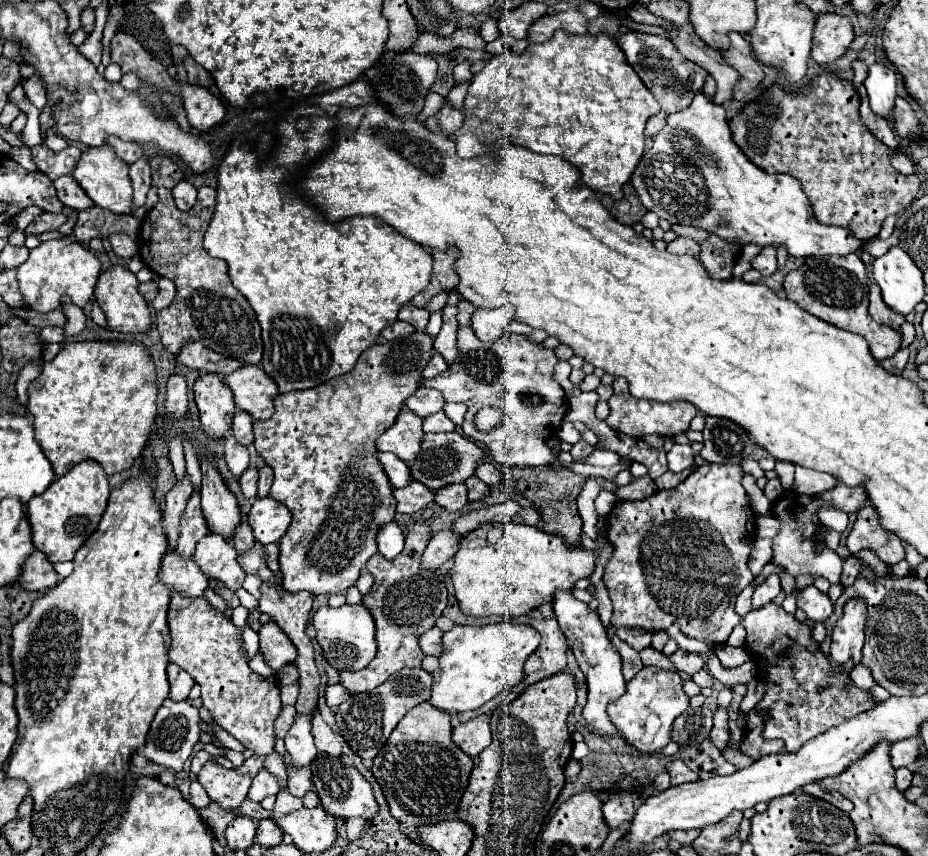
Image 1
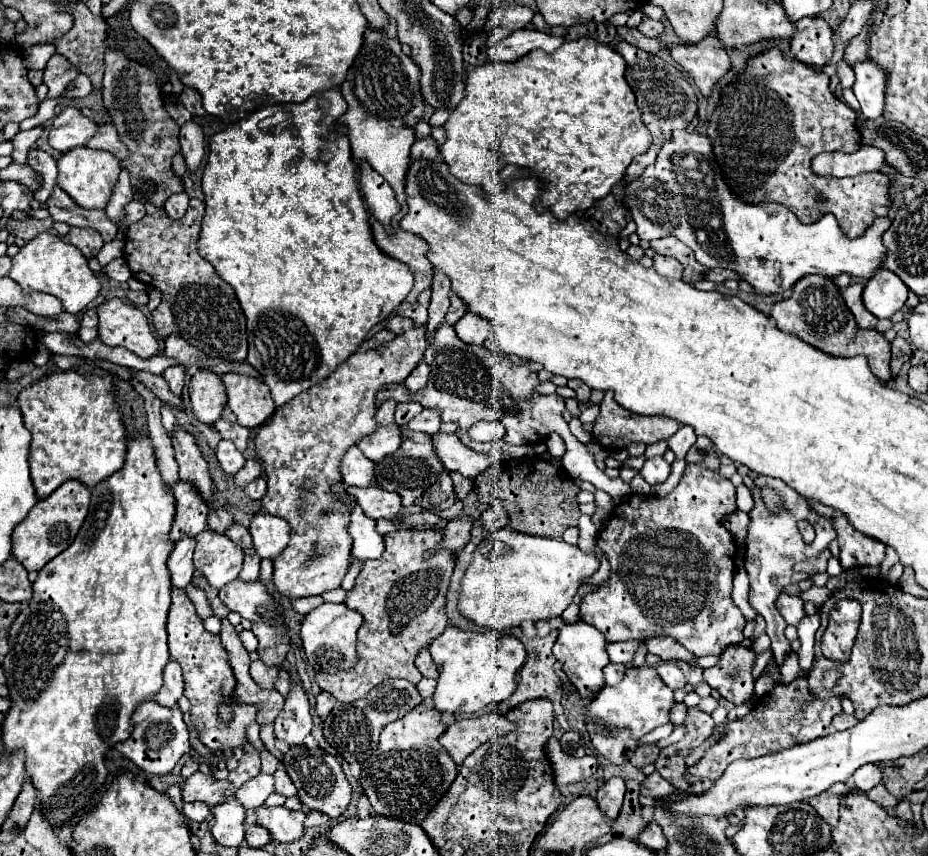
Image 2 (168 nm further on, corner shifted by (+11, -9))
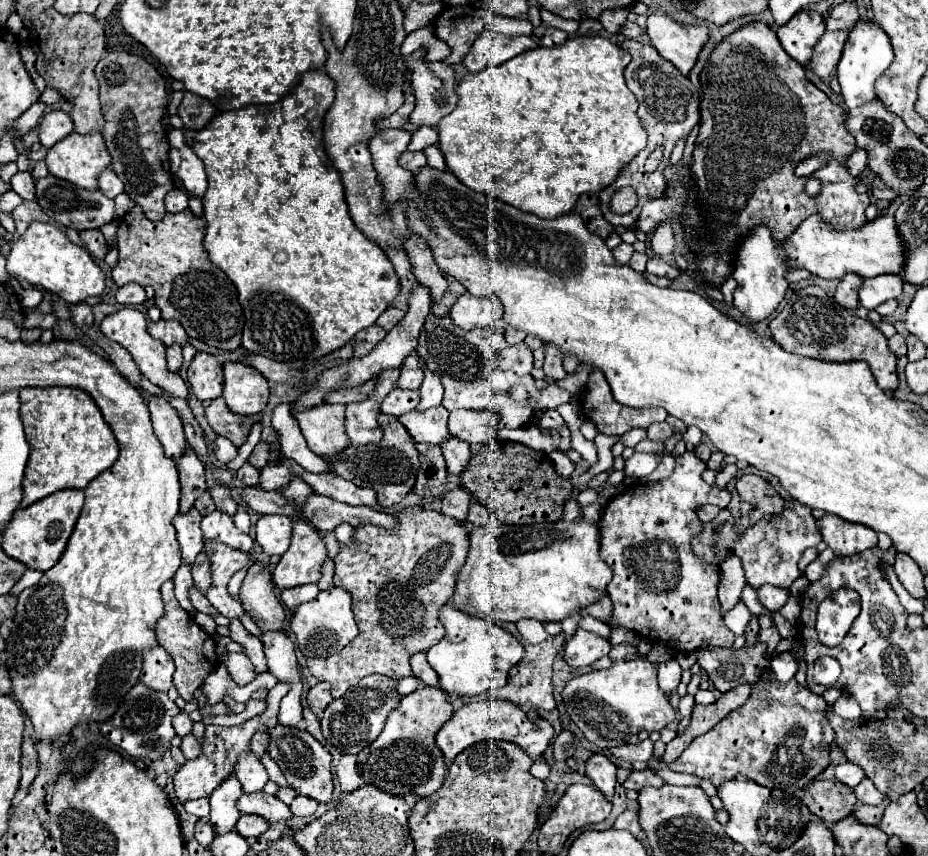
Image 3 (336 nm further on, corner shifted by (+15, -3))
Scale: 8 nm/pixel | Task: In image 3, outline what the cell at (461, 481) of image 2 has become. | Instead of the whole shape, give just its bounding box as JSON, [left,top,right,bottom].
[442,437,470,475]

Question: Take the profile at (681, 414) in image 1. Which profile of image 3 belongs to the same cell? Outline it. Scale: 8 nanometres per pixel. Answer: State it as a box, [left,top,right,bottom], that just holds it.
[582,369,668,435]

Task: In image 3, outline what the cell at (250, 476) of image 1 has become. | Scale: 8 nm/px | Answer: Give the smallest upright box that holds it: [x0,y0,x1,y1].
[248,443,270,469]

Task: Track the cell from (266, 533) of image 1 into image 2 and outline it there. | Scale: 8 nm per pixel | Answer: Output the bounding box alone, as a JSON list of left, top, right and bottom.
[250,513,290,559]

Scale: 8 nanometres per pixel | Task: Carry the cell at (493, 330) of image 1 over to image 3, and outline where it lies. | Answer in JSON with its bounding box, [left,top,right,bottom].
[450,293,502,329]

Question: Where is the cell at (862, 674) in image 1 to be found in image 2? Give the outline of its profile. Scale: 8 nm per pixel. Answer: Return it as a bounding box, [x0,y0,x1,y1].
[686,677,842,781]

